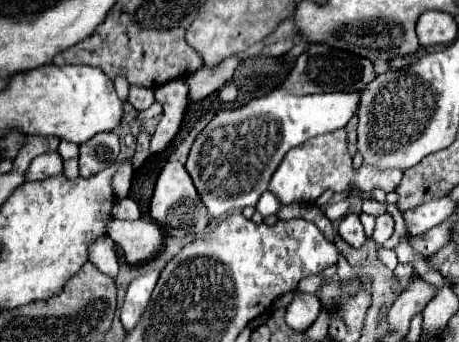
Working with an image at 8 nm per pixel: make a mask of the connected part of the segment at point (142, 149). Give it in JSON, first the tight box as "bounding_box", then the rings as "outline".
{"bounding_box":[131,132,151,168],"outline":[[[139,132],[137,146],[135,146],[135,154],[131,158],[133,168],[139,168],[147,160],[147,156],[149,156],[149,140],[151,140],[151,136],[147,132]]]}

